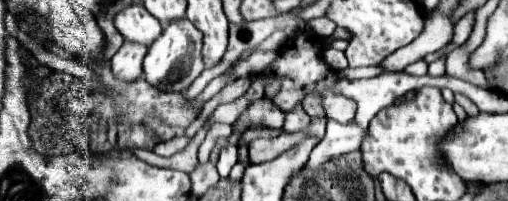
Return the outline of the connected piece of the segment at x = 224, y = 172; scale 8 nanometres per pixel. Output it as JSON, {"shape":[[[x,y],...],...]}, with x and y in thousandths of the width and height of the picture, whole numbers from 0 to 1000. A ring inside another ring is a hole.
{"shape":[[[457,721],[457,731],[449,731],[449,741],[441,741],[441,751],[433,761],[433,791],[429,791],[425,841],[429,841],[429,861],[433,861],[437,891],[449,881],[453,841],[465,821],[465,801],[469,801],[469,731],[465,731],[465,721]]]}

